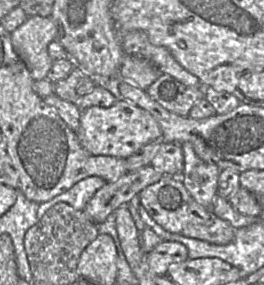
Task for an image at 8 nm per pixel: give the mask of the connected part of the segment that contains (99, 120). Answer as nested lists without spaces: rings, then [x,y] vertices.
[[[119,99],[111,107],[92,106],[82,110],[77,137],[81,146],[92,155],[126,159],[143,146],[163,141],[163,133],[155,118],[130,101]]]

